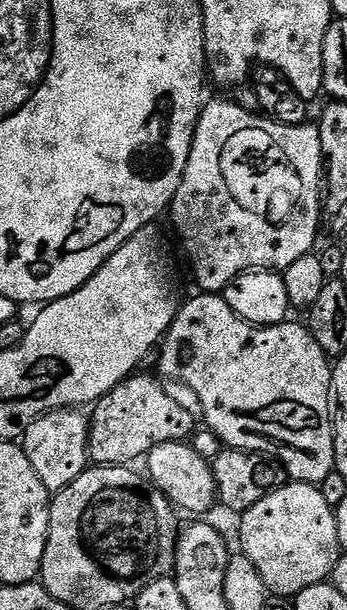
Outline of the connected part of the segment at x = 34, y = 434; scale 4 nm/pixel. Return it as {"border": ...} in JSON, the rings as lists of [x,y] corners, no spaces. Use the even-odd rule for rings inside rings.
{"border":[[[80,409],[53,410],[44,414],[31,428],[27,428],[23,439],[23,449],[27,460],[31,460],[31,468],[39,472],[39,480],[51,492],[67,488],[90,465],[89,457],[89,423]]]}

